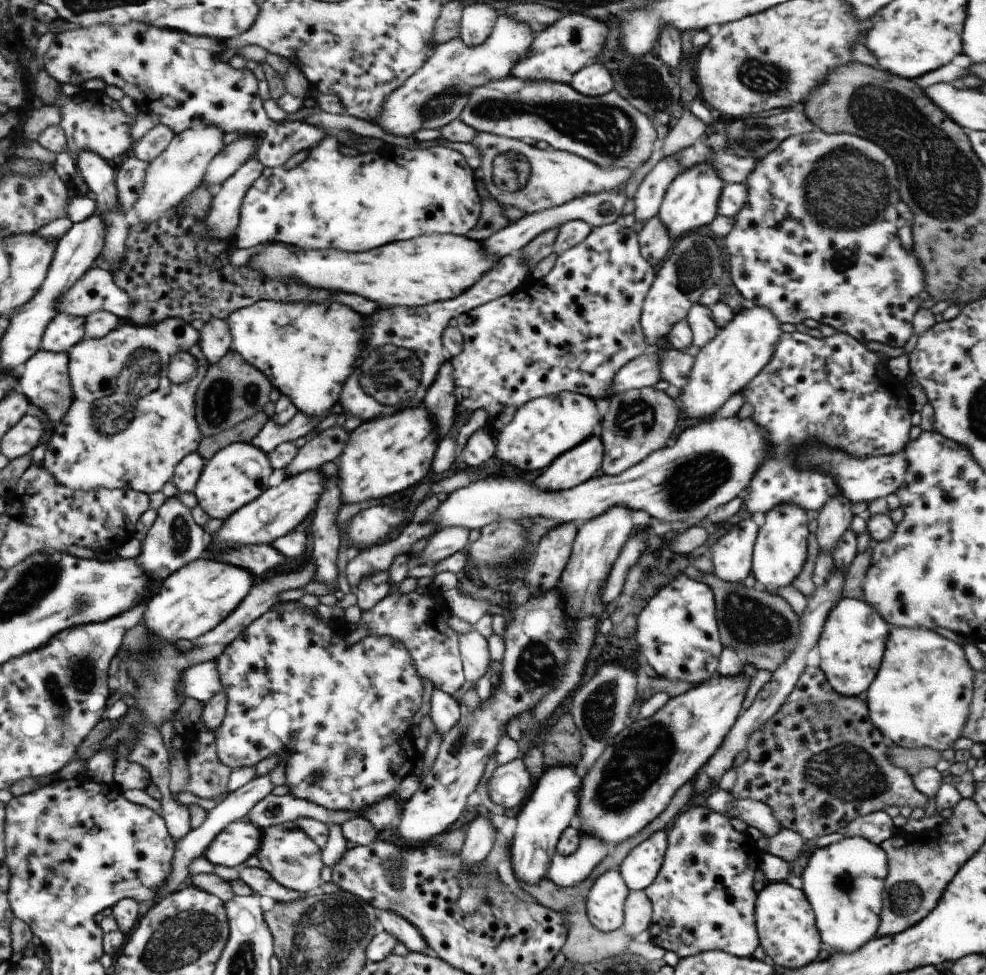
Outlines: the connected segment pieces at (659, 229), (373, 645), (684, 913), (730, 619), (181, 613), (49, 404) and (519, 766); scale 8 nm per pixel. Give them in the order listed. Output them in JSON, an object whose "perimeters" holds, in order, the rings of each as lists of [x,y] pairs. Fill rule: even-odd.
{"perimeters":[[[[658,216],[648,218],[638,233],[640,254],[652,265],[662,264],[662,260],[672,250],[673,239],[669,236],[666,226]]],[[[296,600],[280,601],[279,606],[270,608],[262,616],[259,616],[245,627],[244,633],[237,636],[224,652],[217,656],[216,668],[222,683],[222,689],[226,692],[227,710],[222,724],[214,734],[214,741],[217,746],[217,753],[222,764],[229,769],[238,770],[238,768],[250,767],[266,760],[266,758],[276,758],[278,765],[285,766],[285,785],[289,788],[292,796],[304,799],[318,806],[330,810],[350,810],[350,812],[360,812],[382,798],[394,794],[402,784],[402,780],[413,770],[420,759],[420,752],[414,744],[415,737],[410,727],[413,725],[414,716],[422,706],[422,694],[424,693],[424,684],[420,674],[416,672],[412,654],[406,650],[402,642],[390,638],[390,636],[376,636],[376,634],[367,635],[358,643],[347,644],[349,624],[345,620],[334,620],[322,622],[323,615],[319,615],[314,609],[302,606]]],[[[690,805],[681,810],[668,826],[667,845],[668,848],[665,852],[663,865],[660,867],[654,882],[644,889],[646,896],[650,898],[653,908],[651,927],[649,928],[650,942],[656,946],[660,946],[660,948],[664,948],[666,951],[676,952],[680,958],[686,958],[704,951],[713,950],[721,950],[733,954],[738,958],[752,957],[752,953],[760,947],[755,919],[757,892],[754,891],[753,884],[754,878],[756,878],[756,872],[759,869],[760,854],[762,854],[762,850],[758,848],[754,838],[747,832],[734,830],[730,823],[730,818],[726,815],[710,810],[707,806]]],[[[704,573],[702,582],[714,591],[720,640],[730,646],[742,664],[773,673],[796,650],[800,638],[799,617],[786,599],[772,595],[756,586],[747,588],[744,582],[726,582],[716,575]]],[[[196,558],[162,581],[156,596],[147,602],[142,617],[144,626],[164,642],[193,641],[218,626],[248,596],[254,586],[252,577],[246,568],[234,567],[220,559]]],[[[38,349],[38,352],[22,365],[17,374],[18,384],[15,391],[24,394],[30,401],[32,408],[36,408],[47,415],[52,432],[56,430],[60,419],[64,418],[66,412],[70,410],[74,398],[72,388],[70,388],[68,363],[68,354],[65,352],[55,353]]],[[[519,757],[504,765],[498,764],[487,788],[492,802],[512,810],[527,800],[534,784],[528,768]]]]}

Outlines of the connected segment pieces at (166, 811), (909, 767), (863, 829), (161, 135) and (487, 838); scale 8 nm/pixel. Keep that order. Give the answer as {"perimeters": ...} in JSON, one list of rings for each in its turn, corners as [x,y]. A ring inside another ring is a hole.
{"perimeters":[[[[163,790],[161,794],[161,817],[164,819],[166,828],[176,846],[176,842],[178,842],[180,838],[184,838],[184,836],[190,832],[190,829],[192,829],[190,825],[190,818],[192,818],[192,816],[190,816],[190,808],[189,806],[180,804],[180,802],[176,802],[169,790]]],[[[888,746],[888,758],[896,768],[902,768],[911,777],[925,768],[934,768],[941,760],[938,750],[931,748],[908,749],[902,746]]],[[[876,811],[850,822],[845,826],[844,834],[846,837],[860,836],[879,845],[894,834],[894,828],[890,815],[884,811]]],[[[160,123],[149,130],[142,138],[133,141],[131,153],[142,162],[152,162],[168,148],[168,144],[174,136],[173,130]]],[[[477,813],[478,816],[469,823],[469,828],[466,831],[466,838],[464,846],[460,849],[460,858],[464,870],[468,866],[474,866],[476,862],[482,862],[488,854],[490,849],[494,846],[494,836],[498,829],[494,828],[488,816]]]]}

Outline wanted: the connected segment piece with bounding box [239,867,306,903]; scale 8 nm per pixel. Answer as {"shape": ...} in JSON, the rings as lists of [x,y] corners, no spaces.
{"shape":[[[243,867],[242,872],[239,874],[239,878],[251,888],[252,893],[259,895],[261,898],[268,897],[277,903],[285,903],[304,900],[306,897],[300,892],[278,884],[264,869]]]}

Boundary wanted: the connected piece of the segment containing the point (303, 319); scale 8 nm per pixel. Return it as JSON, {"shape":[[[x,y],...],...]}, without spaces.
{"shape":[[[264,299],[232,311],[225,320],[232,334],[231,349],[267,376],[273,388],[288,396],[300,412],[306,416],[310,414],[312,418],[327,413],[339,400],[344,383],[352,376],[352,362],[362,350],[362,318],[346,306],[338,306],[338,302],[320,302],[316,306],[308,302]]]}

